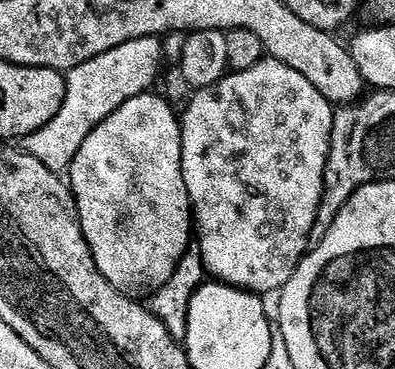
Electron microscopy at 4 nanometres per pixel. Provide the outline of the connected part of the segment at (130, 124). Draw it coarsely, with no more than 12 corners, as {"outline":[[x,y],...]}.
{"outline":[[154,93],[67,182],[116,291],[154,293],[195,235],[181,120]]}

